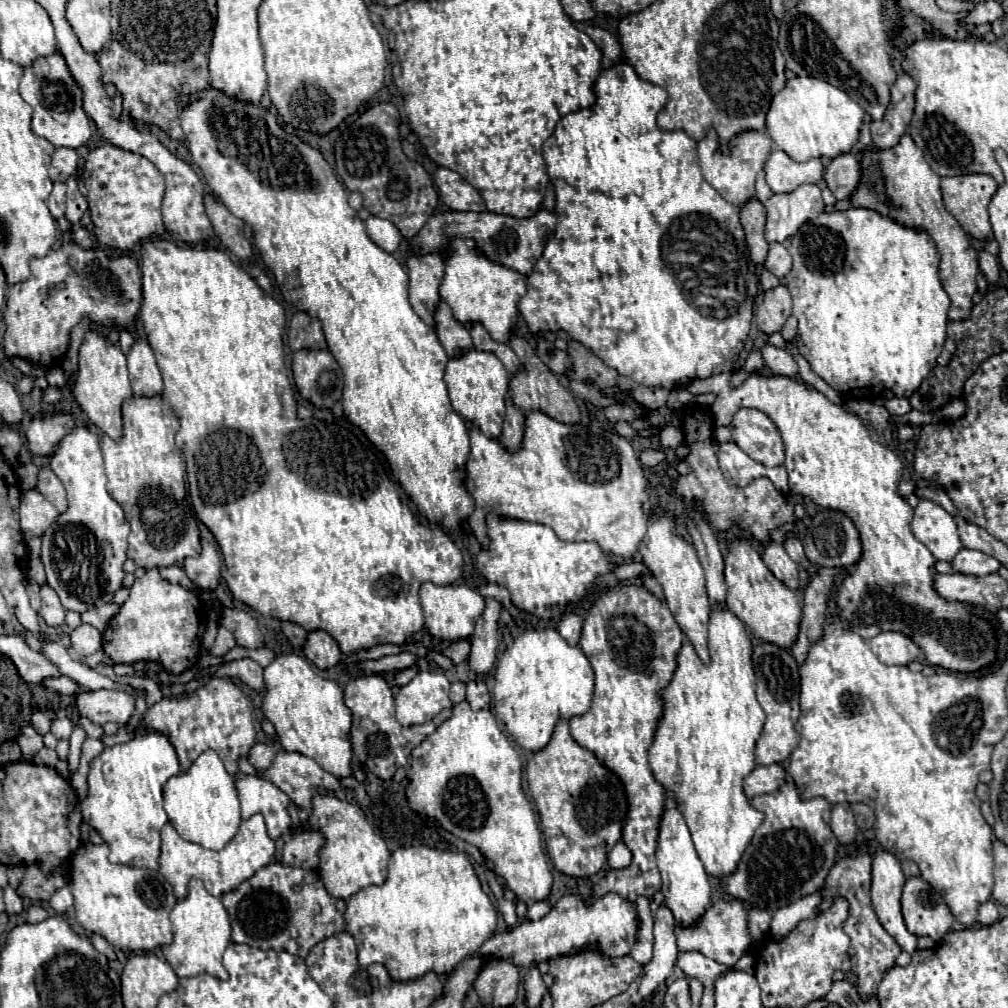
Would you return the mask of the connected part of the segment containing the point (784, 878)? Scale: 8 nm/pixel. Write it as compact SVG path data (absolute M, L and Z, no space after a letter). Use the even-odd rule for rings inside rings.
M783 784L779 790L775 790L771 794L755 796L755 798L751 798L751 804L757 810L763 810L765 820L757 828L735 874L723 878L723 890L729 892L731 896L739 898L747 908L765 908L771 912L821 890L825 876L829 874L831 866L835 864L837 850L839 850L839 842L829 828L831 804L825 798L809 798L809 800L801 798L801 790L795 784L791 784L791 786Z

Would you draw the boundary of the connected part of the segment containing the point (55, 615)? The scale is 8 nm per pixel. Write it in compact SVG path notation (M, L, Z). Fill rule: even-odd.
M47 584L41 586L41 610L39 610L39 614L49 626L63 626L65 610L63 610L55 590L51 590L51 586L47 586Z

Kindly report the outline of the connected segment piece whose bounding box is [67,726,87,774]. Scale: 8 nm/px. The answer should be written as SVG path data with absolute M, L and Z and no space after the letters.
M75 726L73 728L73 734L69 738L69 758L67 758L67 764L69 764L69 772L73 774L79 766L79 756L81 756L81 744L85 740L85 730L81 726Z

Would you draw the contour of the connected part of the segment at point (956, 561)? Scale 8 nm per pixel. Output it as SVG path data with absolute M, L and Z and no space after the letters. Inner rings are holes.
M961 548L959 554L951 560L953 570L961 572L961 574L971 574L971 576L987 576L999 570L1001 562L995 560L989 554L983 554L979 550L969 550L969 548Z

